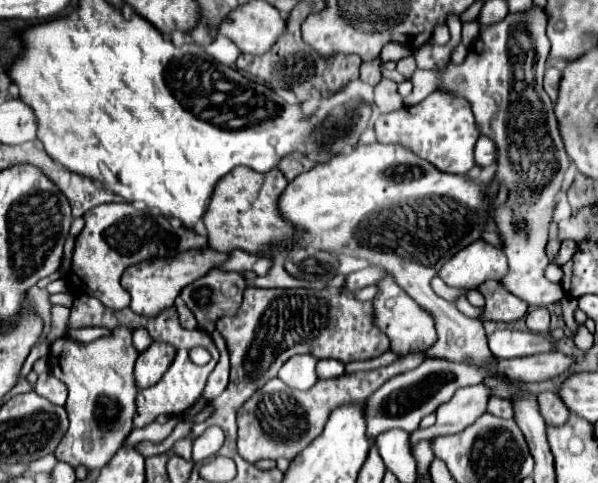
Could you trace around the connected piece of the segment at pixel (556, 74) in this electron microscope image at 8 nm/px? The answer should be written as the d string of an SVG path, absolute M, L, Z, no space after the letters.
M549 67L547 73L545 73L545 81L543 81L543 87L547 91L547 95L551 99L557 99L557 87L559 87L559 79L561 79L561 71Z

